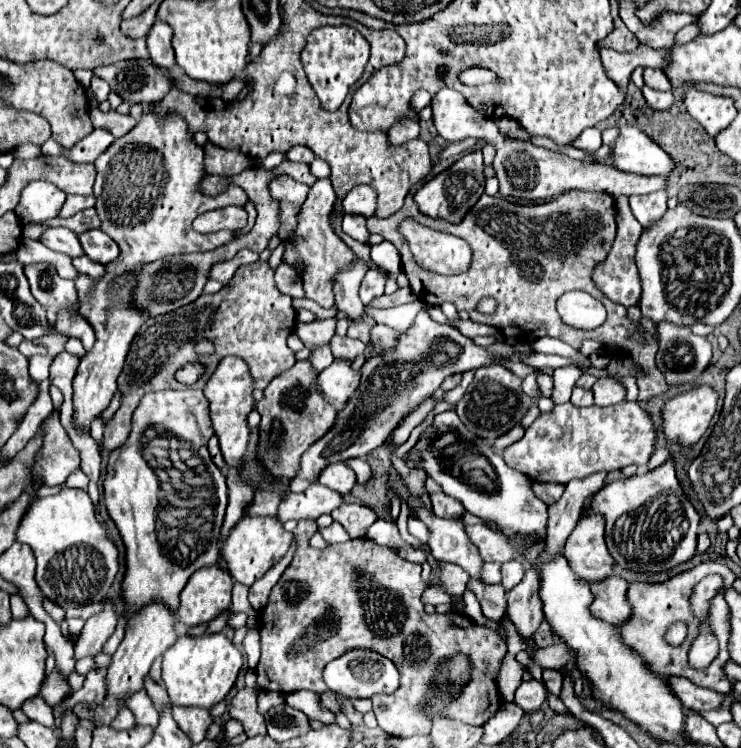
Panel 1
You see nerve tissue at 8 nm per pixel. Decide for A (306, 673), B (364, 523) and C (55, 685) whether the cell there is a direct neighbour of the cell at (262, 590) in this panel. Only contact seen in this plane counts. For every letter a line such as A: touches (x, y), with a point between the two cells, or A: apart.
A: touches (279, 576)
B: apart
C: apart

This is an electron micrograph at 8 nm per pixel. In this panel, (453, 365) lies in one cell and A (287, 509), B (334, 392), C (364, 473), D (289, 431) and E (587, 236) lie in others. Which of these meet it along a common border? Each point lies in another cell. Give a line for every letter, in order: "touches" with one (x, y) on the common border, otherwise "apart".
A: touches (304, 489)
B: touches (354, 391)
C: touches (355, 457)
D: touches (313, 443)
E: touches (525, 342)

